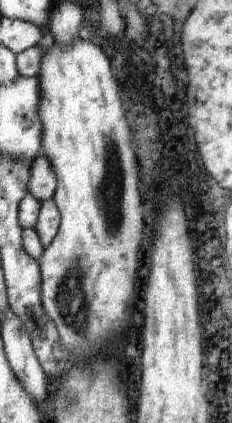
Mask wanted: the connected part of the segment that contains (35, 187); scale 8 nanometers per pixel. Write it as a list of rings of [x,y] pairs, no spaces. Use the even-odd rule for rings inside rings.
[[[46,155],[35,158],[31,165],[30,194],[40,203],[54,198],[58,177]]]

